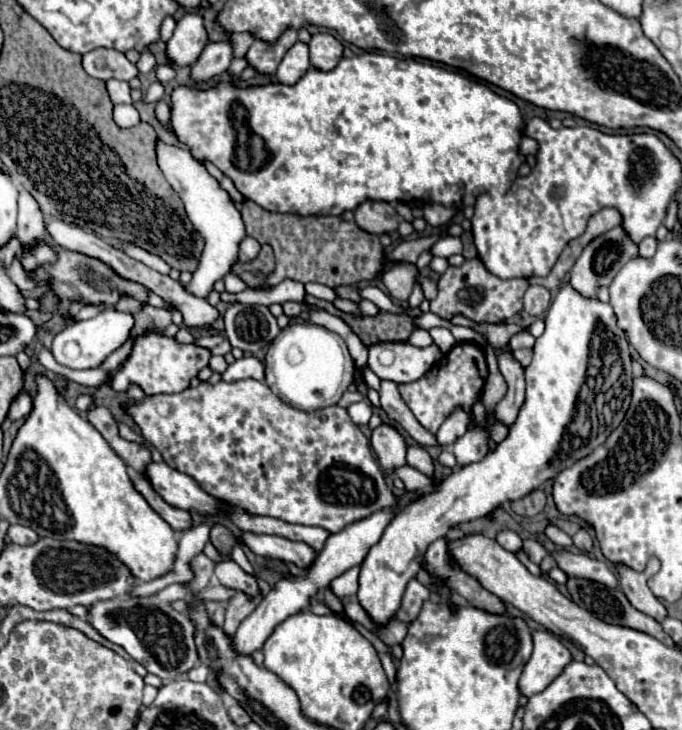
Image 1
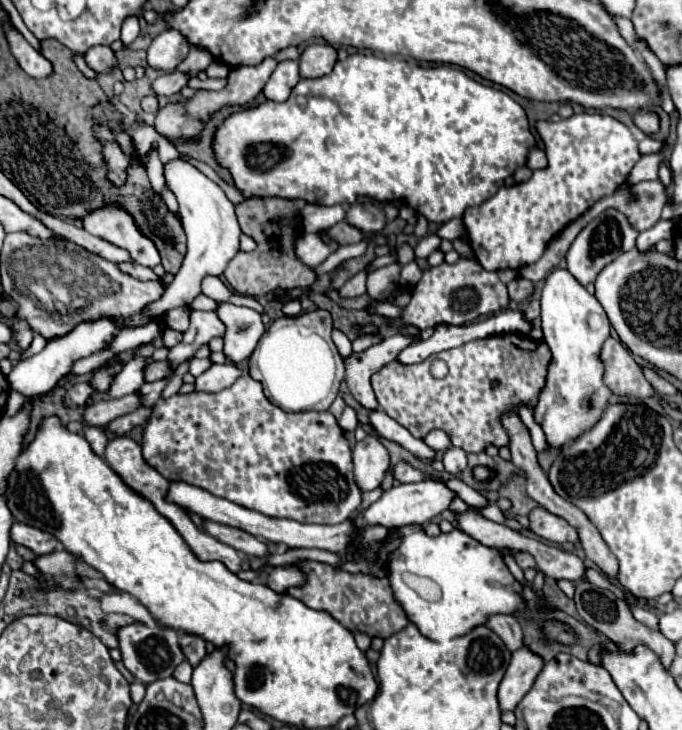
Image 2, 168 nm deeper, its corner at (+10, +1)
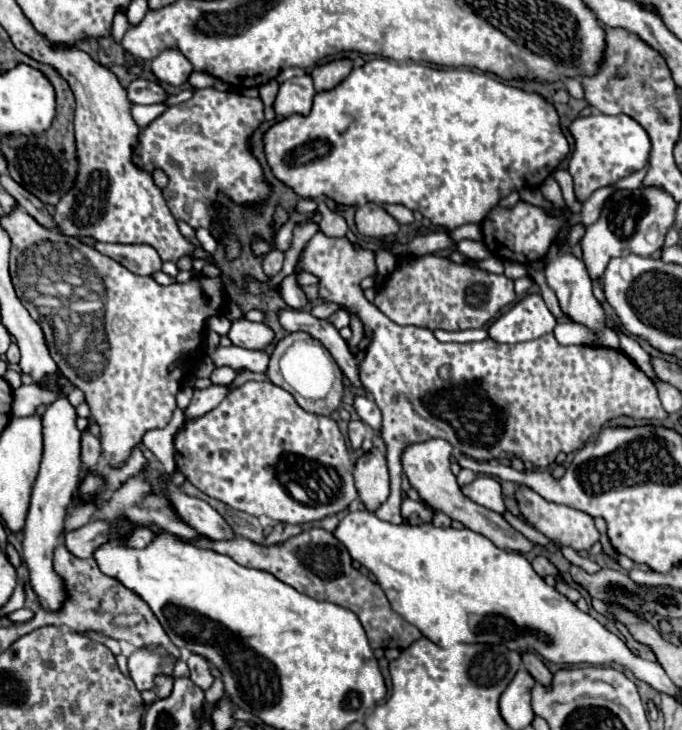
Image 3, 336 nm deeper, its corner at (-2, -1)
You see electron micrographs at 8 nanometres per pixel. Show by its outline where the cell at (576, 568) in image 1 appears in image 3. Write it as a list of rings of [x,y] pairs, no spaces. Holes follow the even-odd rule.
[[[428,439],[422,443],[410,443],[404,447],[402,457],[400,457],[402,473],[406,475],[410,485],[420,493],[420,497],[432,509],[444,511],[450,519],[456,519],[464,527],[488,537],[500,549],[510,549],[510,551],[518,551],[518,553],[530,551],[534,545],[522,533],[518,533],[514,527],[510,527],[504,517],[500,517],[498,513],[492,513],[490,509],[484,509],[482,505],[474,503],[472,499],[468,499],[462,493],[460,485],[456,483],[454,473],[450,471],[450,453],[452,453],[452,445],[444,439]]]

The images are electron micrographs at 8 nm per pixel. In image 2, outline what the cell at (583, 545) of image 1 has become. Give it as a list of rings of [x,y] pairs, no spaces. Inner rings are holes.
[[[532,509],[530,511],[530,531],[550,543],[566,543],[566,541],[578,541],[578,533],[572,525],[568,525],[558,515],[552,515],[546,509]]]

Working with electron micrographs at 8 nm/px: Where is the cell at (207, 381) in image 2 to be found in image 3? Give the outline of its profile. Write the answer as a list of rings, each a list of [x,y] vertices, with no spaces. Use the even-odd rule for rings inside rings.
[[[210,385],[208,389],[194,389],[194,397],[190,405],[184,409],[184,423],[196,421],[210,413],[226,395],[230,393],[228,387],[222,385]]]

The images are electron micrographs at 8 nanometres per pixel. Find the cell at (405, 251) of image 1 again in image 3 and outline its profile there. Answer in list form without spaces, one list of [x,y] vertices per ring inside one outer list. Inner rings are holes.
[[[320,303],[320,305],[316,305],[316,307],[312,307],[312,315],[314,317],[318,317],[318,319],[328,319],[334,311],[338,311],[340,307],[338,305],[332,305],[332,303]]]

